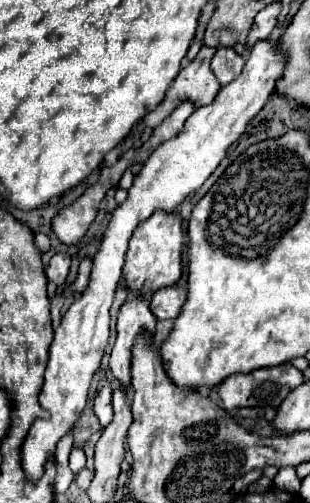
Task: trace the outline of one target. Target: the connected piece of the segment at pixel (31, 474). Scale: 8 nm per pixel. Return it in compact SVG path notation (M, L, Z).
M258 40L250 50L250 58L242 74L228 86L222 86L214 102L196 108L194 114L186 120L184 130L176 138L162 142L160 148L156 148L156 152L146 160L138 176L134 176L134 184L128 190L128 200L112 212L112 220L104 232L100 250L94 256L88 288L68 308L60 326L54 332L54 342L48 352L50 358L44 374L44 386L40 390L40 406L50 412L50 418L36 418L20 448L22 470L28 482L36 484L42 478L48 460L52 460L56 454L56 444L74 426L74 420L78 420L84 410L92 376L100 366L108 342L108 310L112 306L116 284L122 278L122 266L126 260L128 240L132 232L140 222L150 218L154 210L176 210L188 194L192 194L206 182L206 178L226 156L230 144L240 138L250 118L254 118L256 112L262 110L268 96L276 90L276 82L280 80L284 68L286 52L280 46L280 40Z

